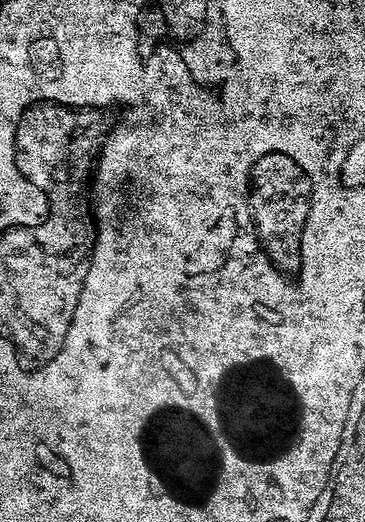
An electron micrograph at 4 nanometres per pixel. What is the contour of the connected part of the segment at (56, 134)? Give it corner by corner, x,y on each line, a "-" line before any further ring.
38,104
31,108
22,118
16,135
16,165
28,180
46,198
51,198
56,208
76,208
76,196
84,192
94,180
94,173
98,167
100,153
104,151
104,141
108,139
110,123
103,111
81,110
78,108
64,108
61,104

